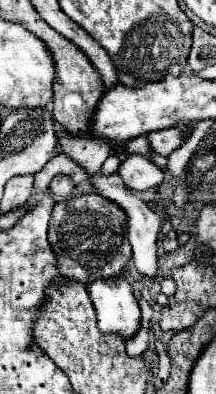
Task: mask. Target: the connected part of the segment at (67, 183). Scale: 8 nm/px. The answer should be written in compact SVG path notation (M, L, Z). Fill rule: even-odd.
M59 174L59 176L55 176L55 178L51 180L51 184L49 184L49 190L53 192L53 196L55 196L57 200L71 198L73 192L75 192L75 188L77 188L77 184L75 184L73 178L67 176L67 174Z

